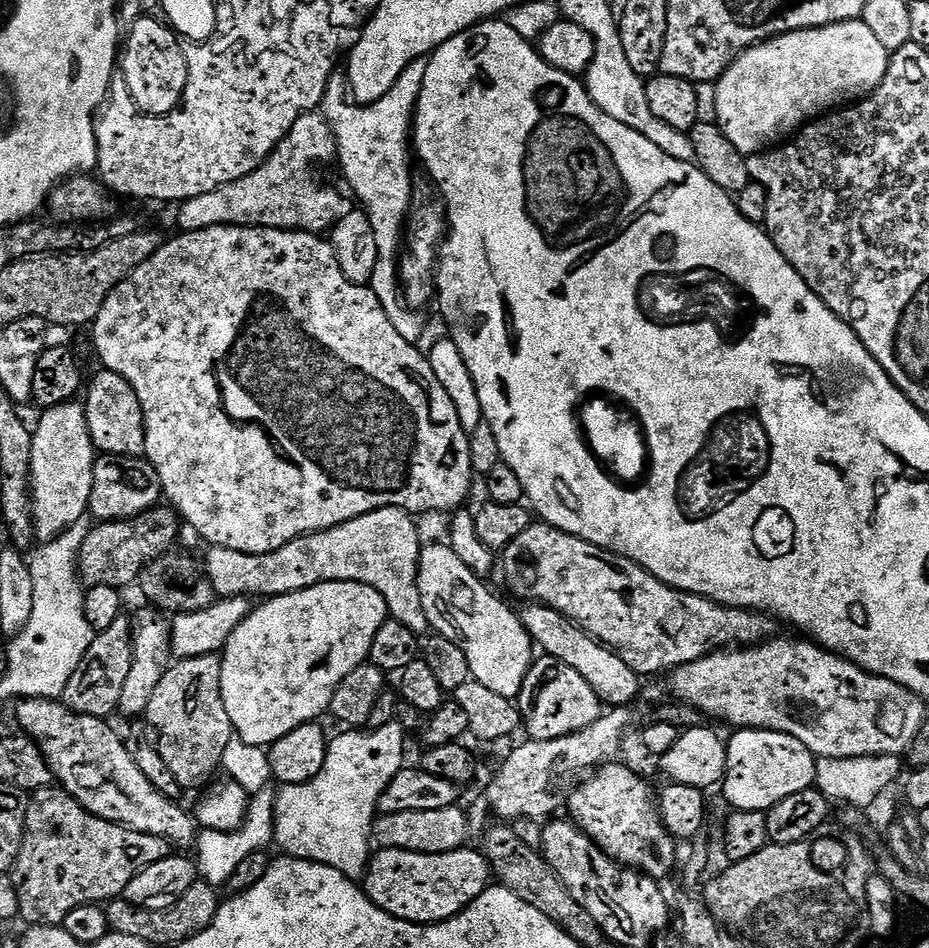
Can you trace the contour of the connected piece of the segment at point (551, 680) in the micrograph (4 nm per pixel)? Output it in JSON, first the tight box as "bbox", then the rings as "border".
{"bbox":[518,655,602,740],"border":[[[537,655],[528,667],[522,690],[518,697],[518,707],[522,717],[522,728],[531,739],[553,740],[566,734],[581,732],[602,714],[602,702],[590,690],[590,682],[570,670],[566,662],[558,662],[553,656]]]}

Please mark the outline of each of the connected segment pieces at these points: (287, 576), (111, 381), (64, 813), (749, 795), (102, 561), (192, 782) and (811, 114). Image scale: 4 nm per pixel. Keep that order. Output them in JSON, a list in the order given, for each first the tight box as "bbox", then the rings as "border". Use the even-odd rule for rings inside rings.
[{"bbox":[202,508,430,634],"border":[[[379,508],[362,514],[358,518],[350,518],[350,522],[342,522],[330,530],[322,530],[298,538],[294,542],[282,546],[282,550],[274,550],[270,554],[242,554],[236,550],[209,547],[207,549],[208,557],[202,560],[202,571],[214,586],[217,597],[220,598],[225,596],[271,598],[306,590],[310,586],[318,586],[322,582],[334,582],[335,580],[362,582],[366,586],[374,586],[374,590],[378,590],[378,594],[382,594],[391,619],[402,622],[402,626],[414,630],[417,634],[424,634],[429,631],[430,625],[426,618],[422,594],[418,590],[422,539],[420,540],[420,532],[412,520],[415,519],[403,508]]]},{"bbox":[82,367,146,456],"border":[[[106,367],[99,369],[96,377],[89,379],[86,384],[86,395],[82,403],[86,414],[86,426],[90,430],[92,444],[97,453],[106,456],[144,456],[146,446],[146,430],[142,402],[138,402],[138,394],[122,378],[122,374],[111,372]],[[88,392],[88,397],[87,396]]]},{"bbox":[11,786,170,926],"border":[[[53,786],[43,788],[37,792],[31,793],[28,801],[28,813],[26,814],[26,830],[24,831],[24,841],[22,842],[22,850],[18,854],[18,862],[14,871],[11,873],[13,882],[16,884],[18,894],[18,906],[20,907],[19,919],[25,920],[25,925],[31,926],[34,924],[55,924],[63,925],[66,914],[70,910],[74,910],[78,906],[86,906],[87,904],[103,905],[105,902],[123,897],[126,886],[139,874],[146,866],[154,866],[154,862],[162,862],[162,858],[170,855],[170,845],[167,840],[158,838],[154,834],[142,834],[135,832],[132,828],[125,828],[123,824],[115,824],[109,820],[103,820],[97,816],[92,816],[83,806],[69,796],[63,788]]]},{"bbox":[722,728,817,813],"border":[[[745,728],[731,733],[731,738],[727,741],[728,765],[725,766],[722,789],[724,796],[732,803],[731,807],[735,811],[758,810],[767,813],[782,798],[790,798],[790,794],[798,794],[802,790],[813,787],[816,782],[816,762],[817,757],[798,738],[790,738],[790,734],[781,732],[767,732],[761,728]]]},{"bbox":[79,506,182,589],"border":[[[157,506],[143,516],[132,520],[112,520],[100,522],[93,527],[86,542],[83,543],[79,559],[79,575],[89,585],[112,584],[123,589],[124,584],[135,585],[140,571],[159,556],[167,556],[173,551],[176,539],[180,536],[182,521],[175,508]]]},{"bbox":[146,656,234,789],"border":[[[220,656],[176,660],[158,682],[146,719],[154,726],[162,759],[178,778],[181,789],[206,787],[212,775],[221,771],[226,746],[234,738],[230,714],[226,714],[226,702],[222,702]]]},{"bbox":[715,19,890,154],"border":[[[861,19],[847,20],[846,22],[838,22],[837,24],[827,24],[821,28],[807,28],[806,30],[798,30],[797,32],[788,32],[784,36],[775,36],[773,40],[766,40],[762,44],[755,44],[754,47],[748,48],[741,56],[737,56],[733,60],[732,65],[720,75],[720,79],[715,81],[717,92],[717,121],[720,129],[726,134],[726,138],[730,138],[730,142],[734,142],[734,146],[738,146],[738,150],[745,154],[755,154],[771,149],[773,146],[779,145],[781,142],[787,141],[789,137],[800,131],[805,124],[833,111],[839,109],[841,105],[847,106],[853,102],[859,101],[861,98],[867,97],[880,83],[882,78],[886,78],[886,70],[888,69],[888,58],[890,52],[886,47],[882,46],[869,26],[866,26]]]}]

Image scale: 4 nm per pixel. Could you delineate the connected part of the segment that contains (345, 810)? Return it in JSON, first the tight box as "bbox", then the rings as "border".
{"bbox":[194,722,406,888],"border":[[[393,722],[371,730],[344,730],[341,736],[333,735],[328,742],[326,762],[322,762],[322,770],[310,782],[301,784],[285,784],[276,796],[276,817],[274,817],[273,787],[262,788],[251,795],[247,801],[244,821],[234,831],[222,832],[212,829],[201,829],[194,841],[194,859],[197,875],[215,888],[222,888],[234,874],[235,867],[254,852],[267,849],[274,836],[276,827],[276,844],[281,848],[285,857],[294,860],[309,860],[311,864],[330,866],[343,876],[353,878],[363,877],[368,870],[370,851],[368,844],[372,840],[372,826],[378,816],[376,803],[382,798],[382,790],[390,786],[394,774],[405,767],[404,736],[406,729],[399,722]]]}

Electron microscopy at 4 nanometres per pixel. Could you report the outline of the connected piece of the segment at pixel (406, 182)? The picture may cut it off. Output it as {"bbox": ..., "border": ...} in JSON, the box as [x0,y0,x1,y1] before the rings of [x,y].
{"bbox":[320,70,424,342],"border":[[[337,70],[328,80],[327,94],[320,110],[335,136],[338,164],[341,164],[351,190],[373,227],[378,262],[375,263],[369,287],[378,294],[378,302],[382,302],[382,310],[386,310],[390,322],[394,322],[394,330],[398,330],[402,338],[416,342],[424,332],[424,324],[420,321],[421,313],[410,310],[404,303],[398,271],[403,229],[412,206],[412,182],[407,166],[410,148],[406,146],[410,136],[404,133],[404,118],[388,118],[394,112],[392,102],[381,102],[379,99],[376,103],[357,105],[347,104],[346,98],[347,77],[343,71]]]}

